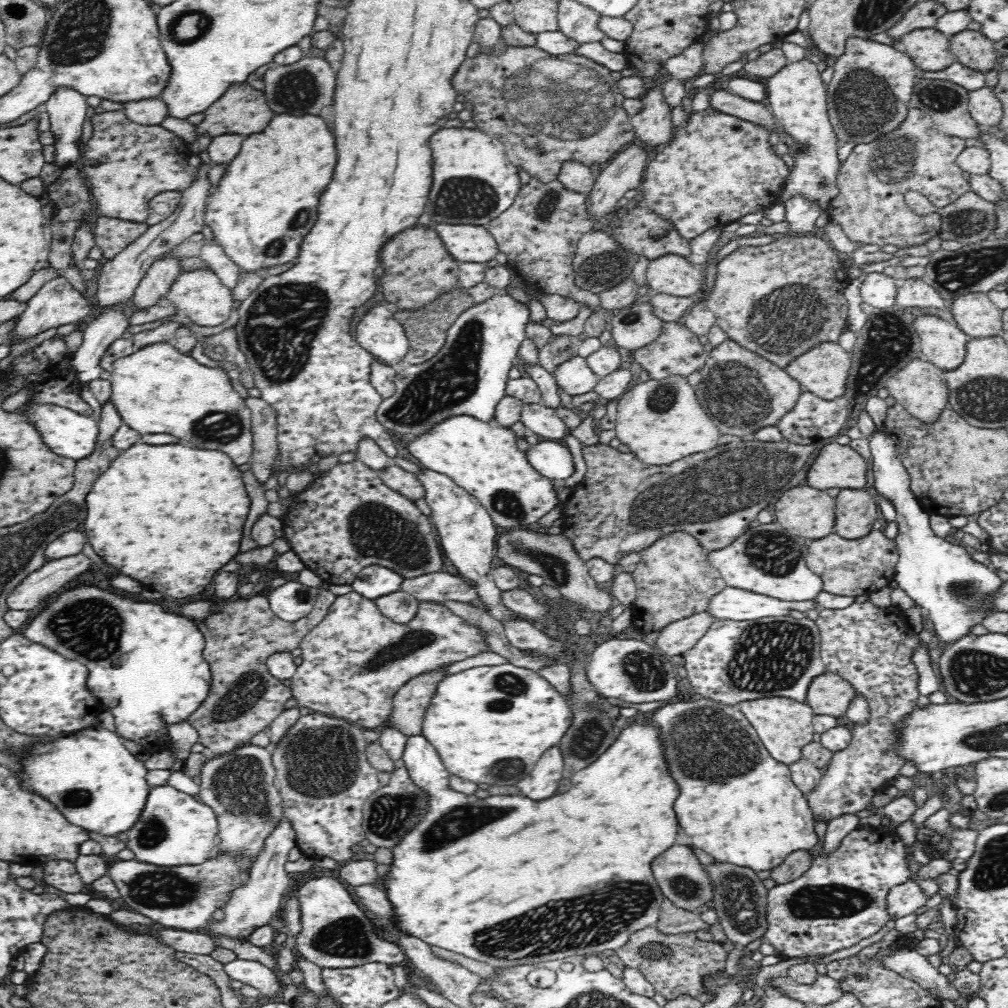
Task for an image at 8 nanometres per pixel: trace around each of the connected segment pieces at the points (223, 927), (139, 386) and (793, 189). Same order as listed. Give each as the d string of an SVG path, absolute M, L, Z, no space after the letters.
M282 816L276 830L271 832L270 836L264 840L264 848L254 860L254 866L250 868L250 880L246 882L246 886L238 887L230 894L230 900L226 902L226 906L223 908L224 919L214 921L210 918L208 930L212 934L248 941L248 938L257 928L270 925L272 916L281 911L284 898L289 893L290 878L285 865L288 860L288 852L291 848L297 846L295 840L295 830L290 821Z
M171 342L154 343L135 350L128 356L119 358L109 379L111 383L112 405L120 414L123 423L134 431L143 434L172 434L180 440L194 444L194 448L202 450L222 450L226 452L238 466L250 462L253 452L253 436L251 411L238 392L233 388L228 367L213 365L202 360L206 366L198 364L194 358L202 360L198 353L181 353Z
M807 59L786 64L781 71L767 78L765 103L782 129L790 134L790 138L798 141L798 152L792 153L794 168L789 170L781 202L786 202L790 197L802 197L826 210L829 202L838 196L841 163L837 155L837 134L827 111L827 87L820 73L816 64Z

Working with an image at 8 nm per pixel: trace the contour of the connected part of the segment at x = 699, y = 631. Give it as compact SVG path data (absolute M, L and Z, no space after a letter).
M704 611L695 612L692 616L666 624L658 632L654 646L668 657L682 656L704 636L715 619L708 611Z

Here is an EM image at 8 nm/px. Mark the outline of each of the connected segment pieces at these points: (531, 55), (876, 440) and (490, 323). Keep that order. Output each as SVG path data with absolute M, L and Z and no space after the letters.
M512 47L506 48L504 54L495 56L491 54L478 54L474 58L465 58L464 62L459 66L458 70L454 73L451 80L453 87L457 91L457 94L465 96L465 100L472 102L472 126L494 138L499 139L507 152L507 155L511 159L513 165L517 168L522 168L531 177L538 177L541 182L548 184L551 180L554 180L559 175L563 162L567 160L574 160L582 163L586 166L591 166L595 162L598 162L601 167L605 162L610 161L616 154L623 150L627 145L632 145L636 140L634 127L629 121L629 115L622 106L625 96L620 92L617 87L617 80L610 77L610 70L598 64L586 57L578 56L575 53L569 53L561 57L553 57L552 55L544 52L537 47Z
M874 430L868 437L872 451L871 470L874 474L874 486L878 496L887 498L896 510L898 535L895 538L899 559L896 563L894 580L898 586L919 604L928 610L935 637L947 645L969 635L970 628L981 624L981 620L995 612L989 608L989 596L995 593L1003 583L994 571L993 565L976 563L964 545L950 543L933 532L929 514L910 489L910 475L897 456L897 449L891 434L885 430Z
M506 292L492 296L481 303L475 303L458 316L448 328L444 346L426 362L412 364L400 373L395 373L395 394L383 399L377 410L377 420L384 429L396 432L398 436L408 438L421 435L430 428L437 427L452 416L474 416L487 424L494 423L498 402L505 398L508 372L516 364L519 348L526 340L526 325L530 323L530 309Z

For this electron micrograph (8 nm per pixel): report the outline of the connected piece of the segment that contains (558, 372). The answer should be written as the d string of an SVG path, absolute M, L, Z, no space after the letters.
M580 354L556 366L553 377L558 387L572 397L591 392L600 379Z

